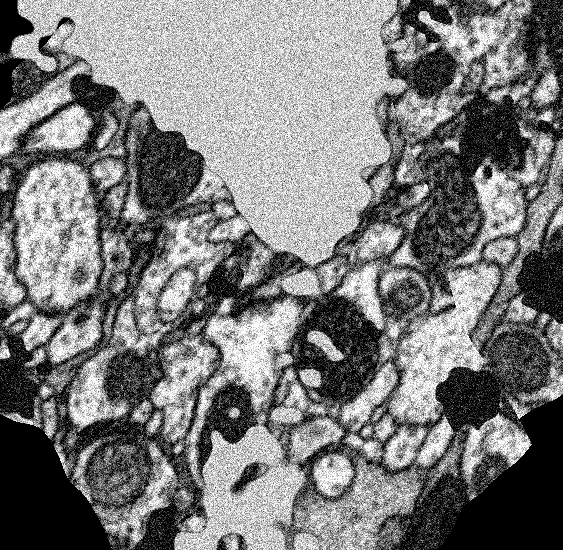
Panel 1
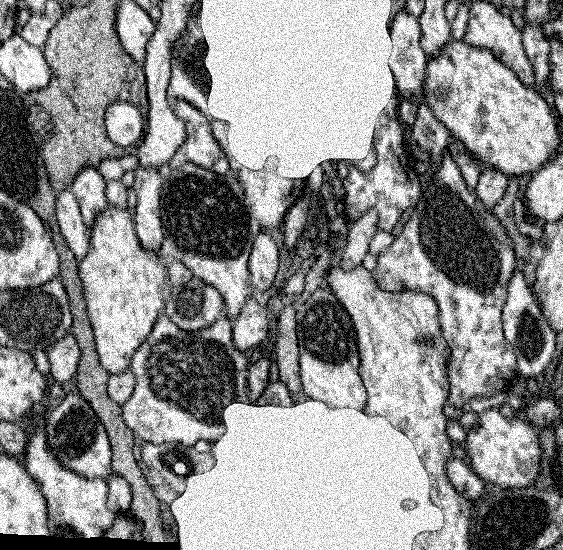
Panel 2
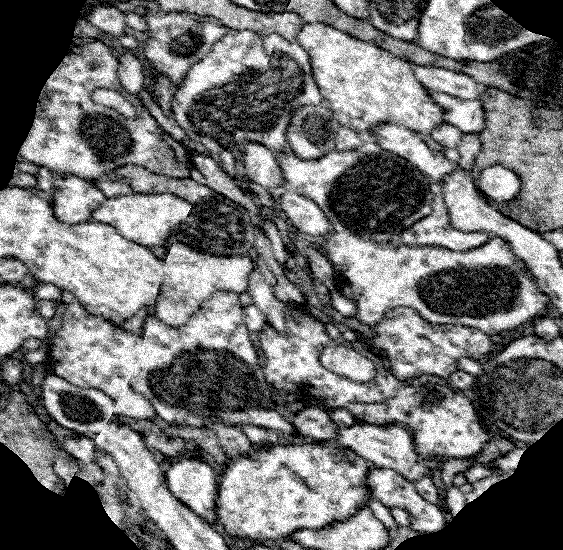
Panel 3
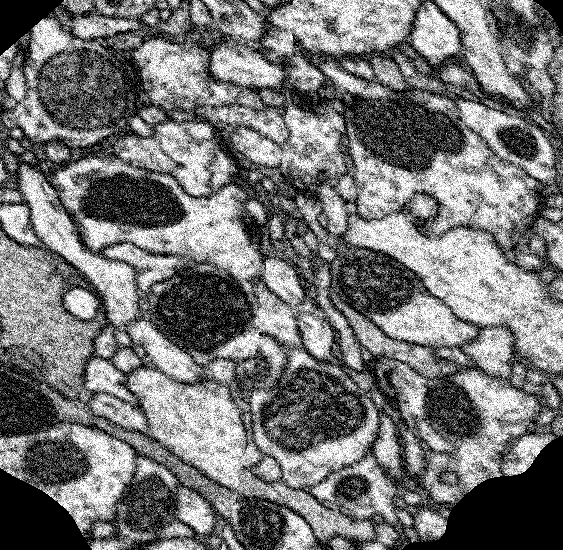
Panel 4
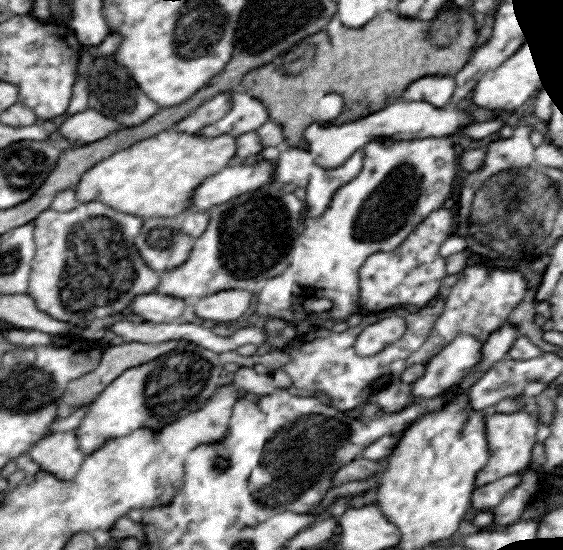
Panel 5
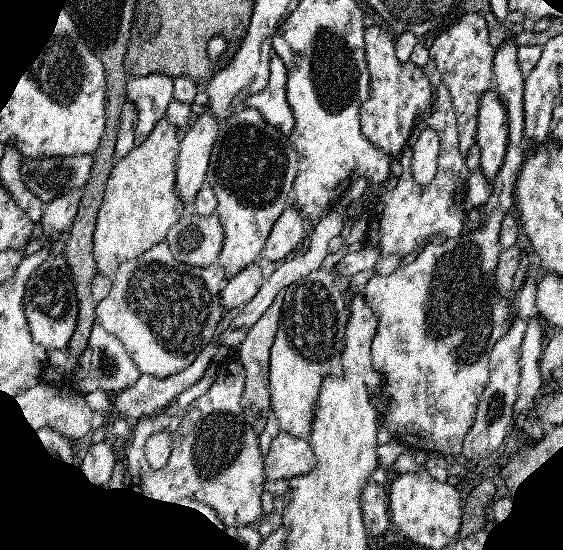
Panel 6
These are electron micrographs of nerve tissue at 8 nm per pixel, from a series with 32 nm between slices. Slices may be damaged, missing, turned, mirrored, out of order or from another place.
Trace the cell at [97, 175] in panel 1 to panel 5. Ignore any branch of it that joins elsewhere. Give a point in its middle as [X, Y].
[361, 469]

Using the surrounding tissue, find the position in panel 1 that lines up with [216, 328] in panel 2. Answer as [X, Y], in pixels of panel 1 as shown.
[406, 260]

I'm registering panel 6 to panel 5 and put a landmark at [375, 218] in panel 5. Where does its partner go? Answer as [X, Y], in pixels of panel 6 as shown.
[333, 84]

